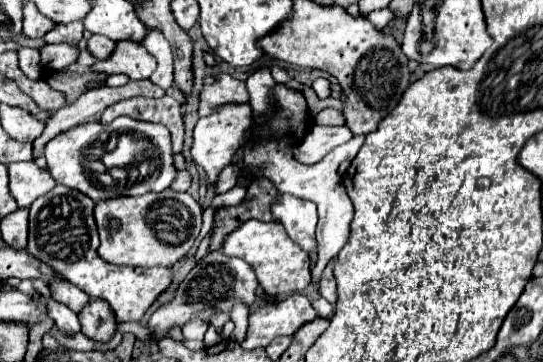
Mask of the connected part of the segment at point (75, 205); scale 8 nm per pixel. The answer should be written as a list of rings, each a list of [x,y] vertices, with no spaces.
[[[56,185],[50,193],[34,199],[30,205],[30,225],[26,253],[46,261],[58,275],[78,285],[92,299],[110,303],[116,321],[140,321],[152,301],[170,285],[172,271],[168,267],[120,267],[98,255],[98,229],[94,221],[94,201],[84,193]]]

